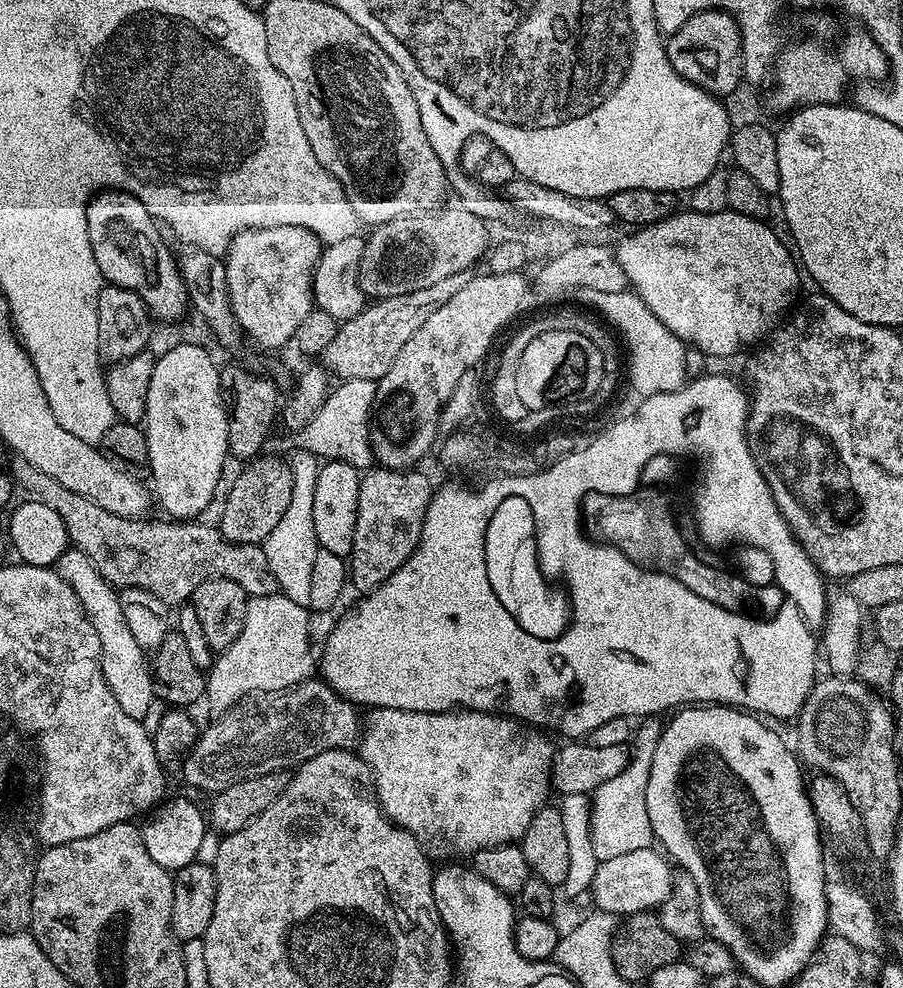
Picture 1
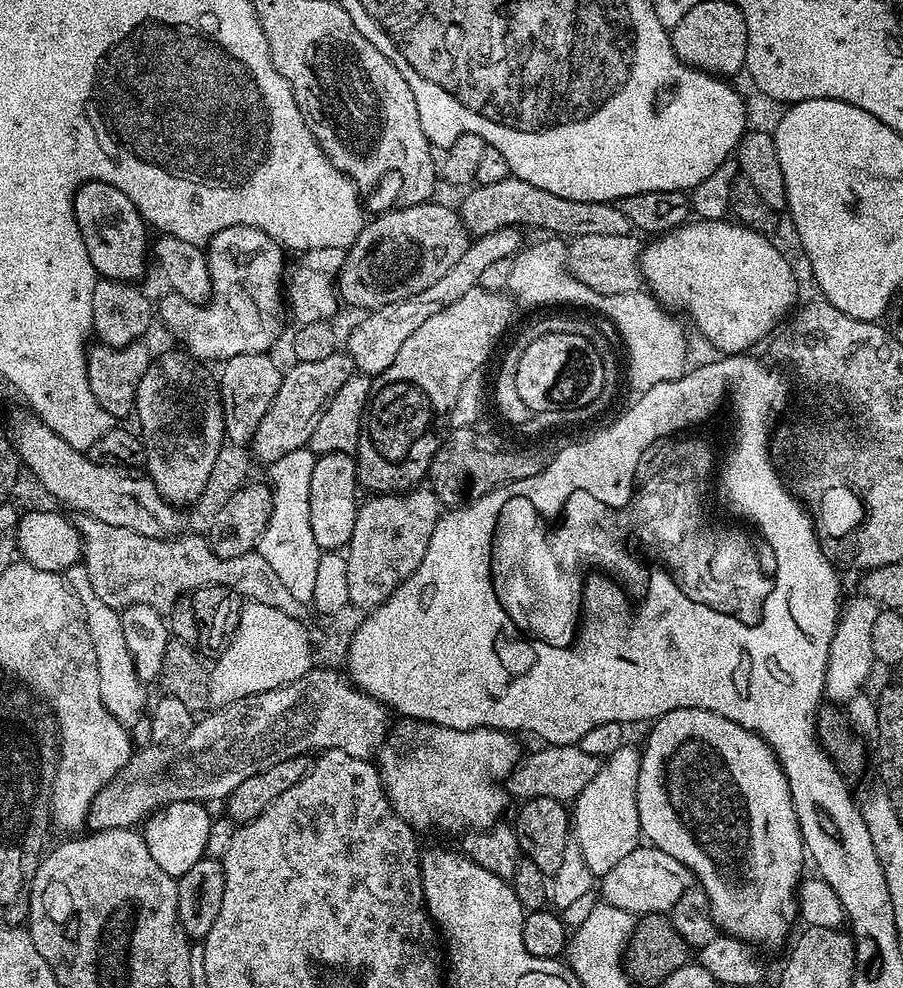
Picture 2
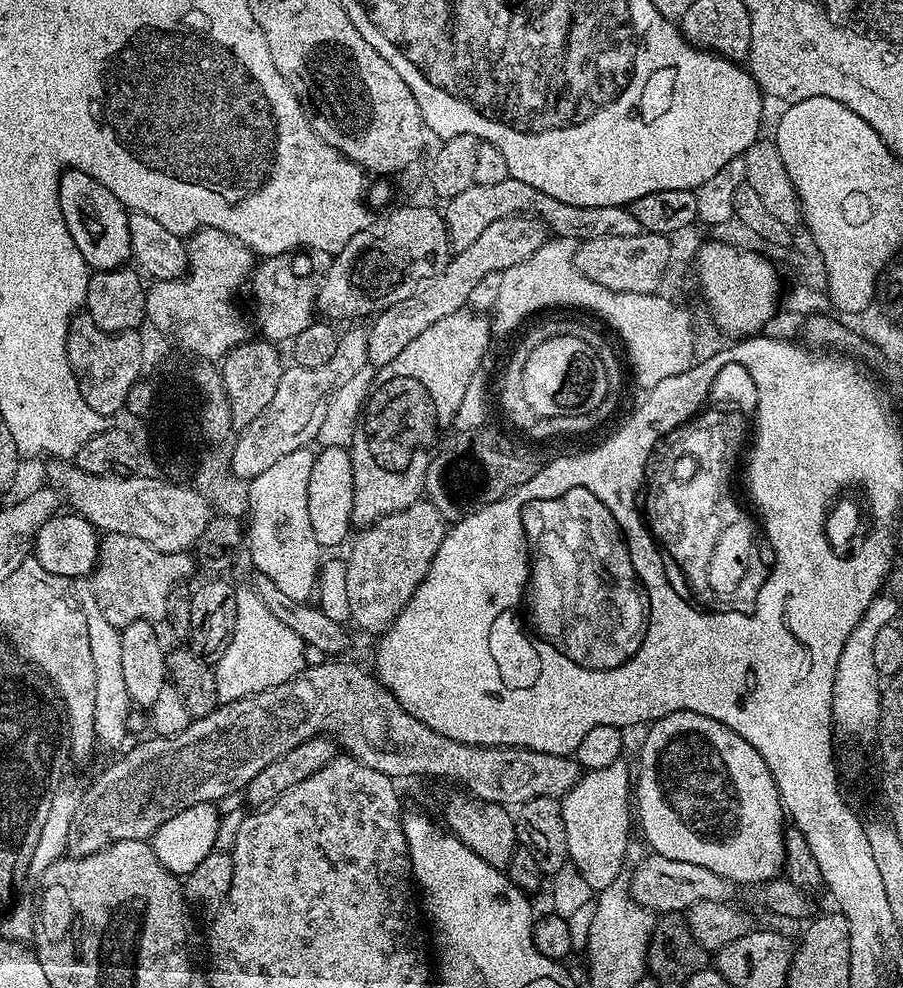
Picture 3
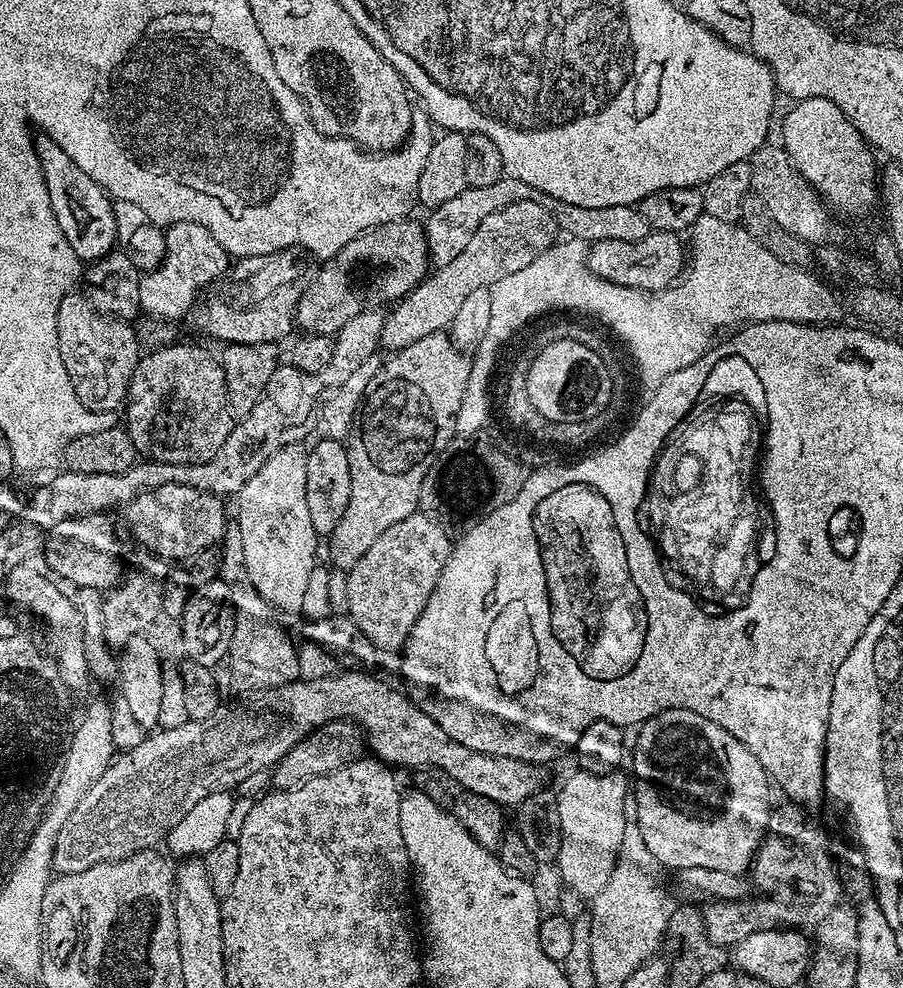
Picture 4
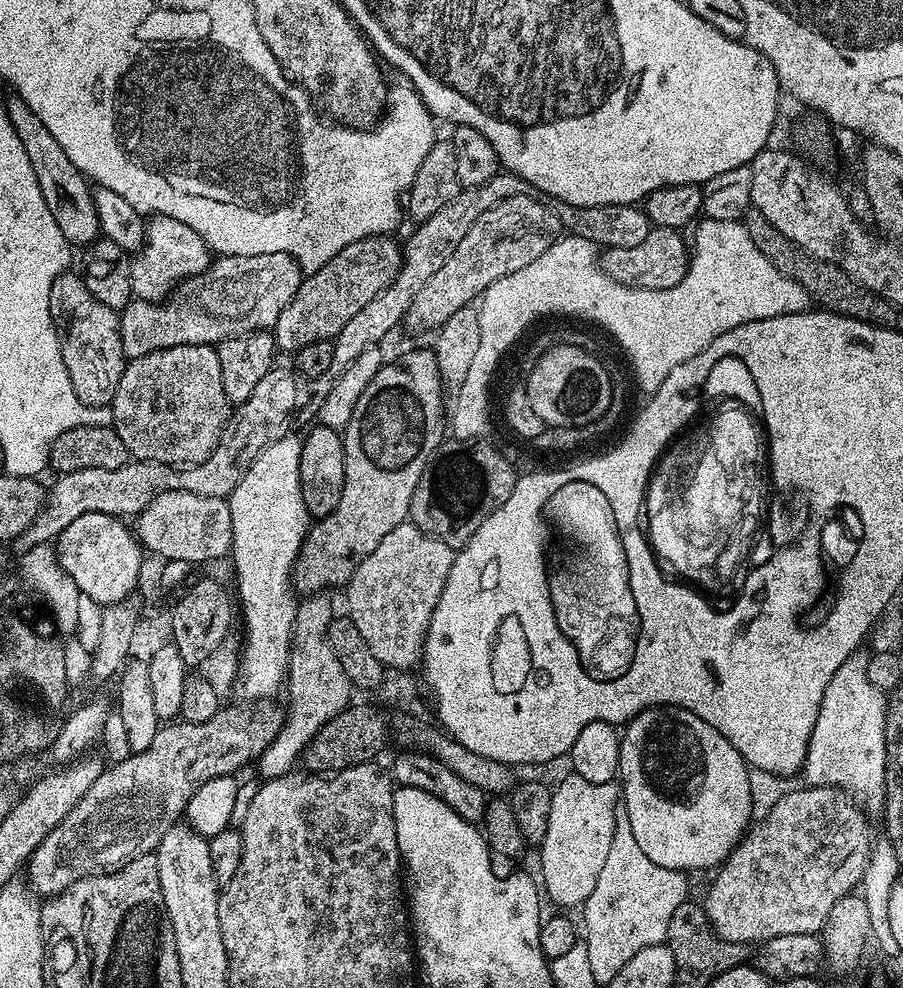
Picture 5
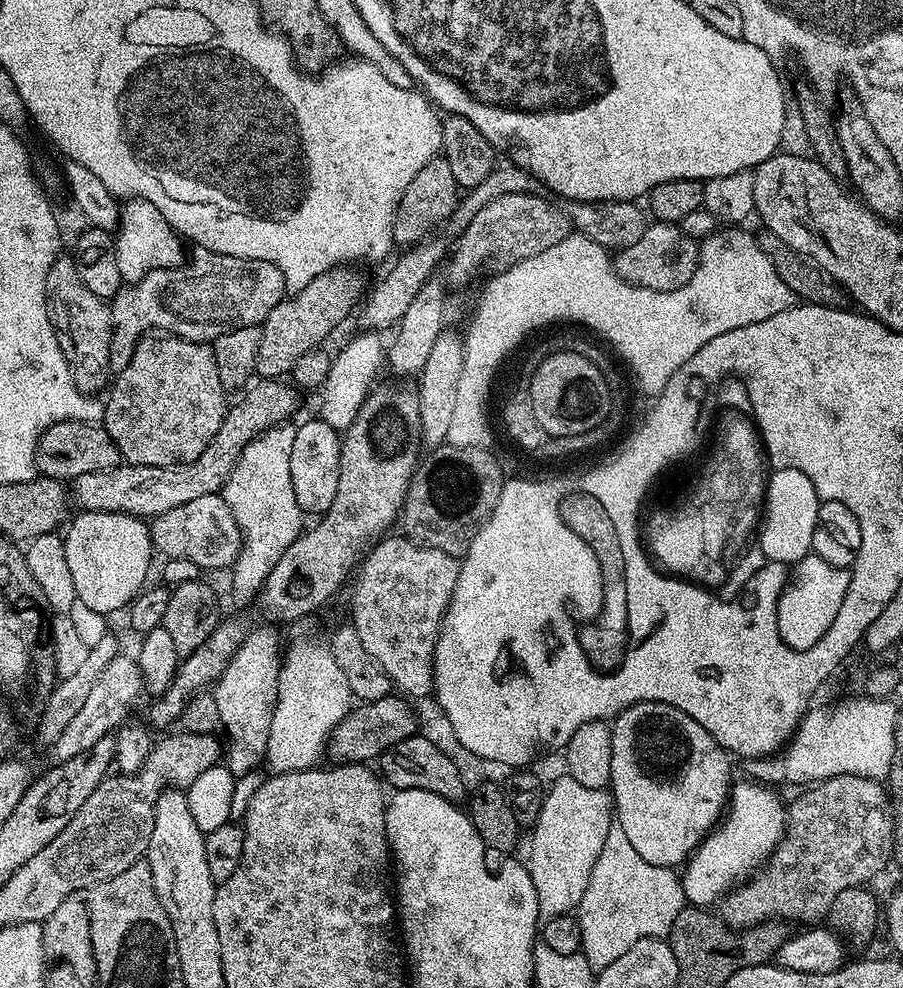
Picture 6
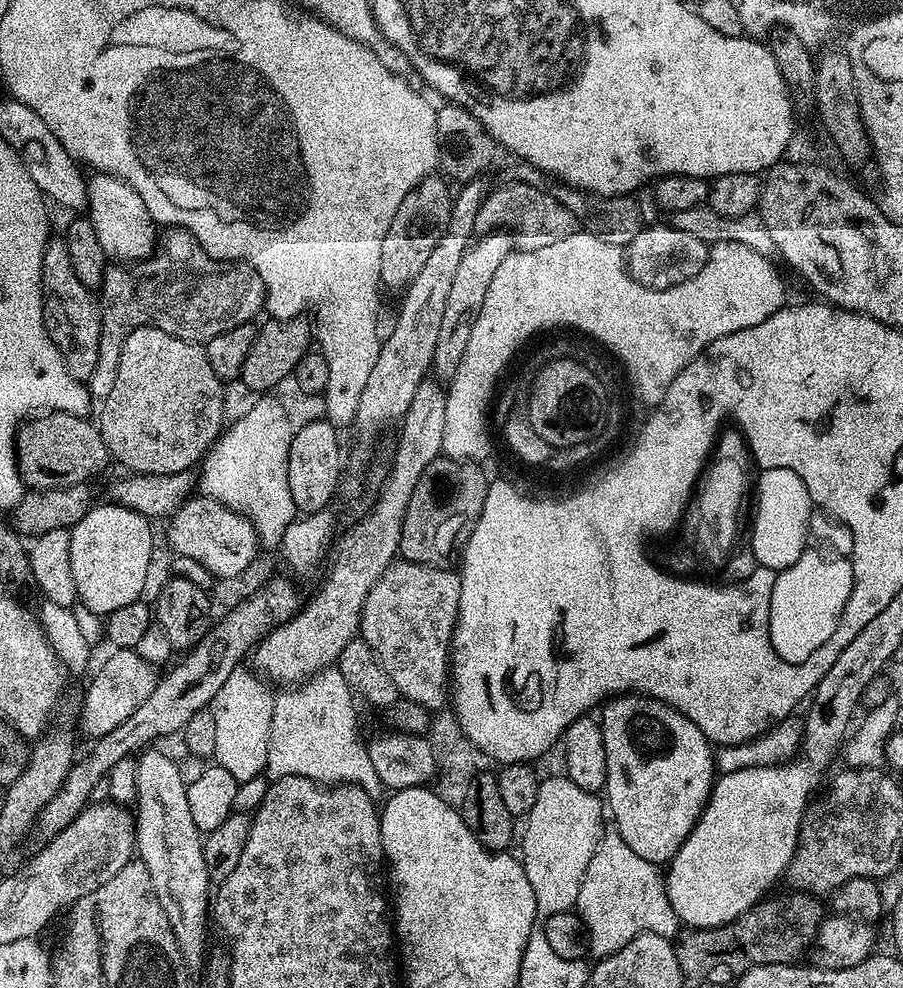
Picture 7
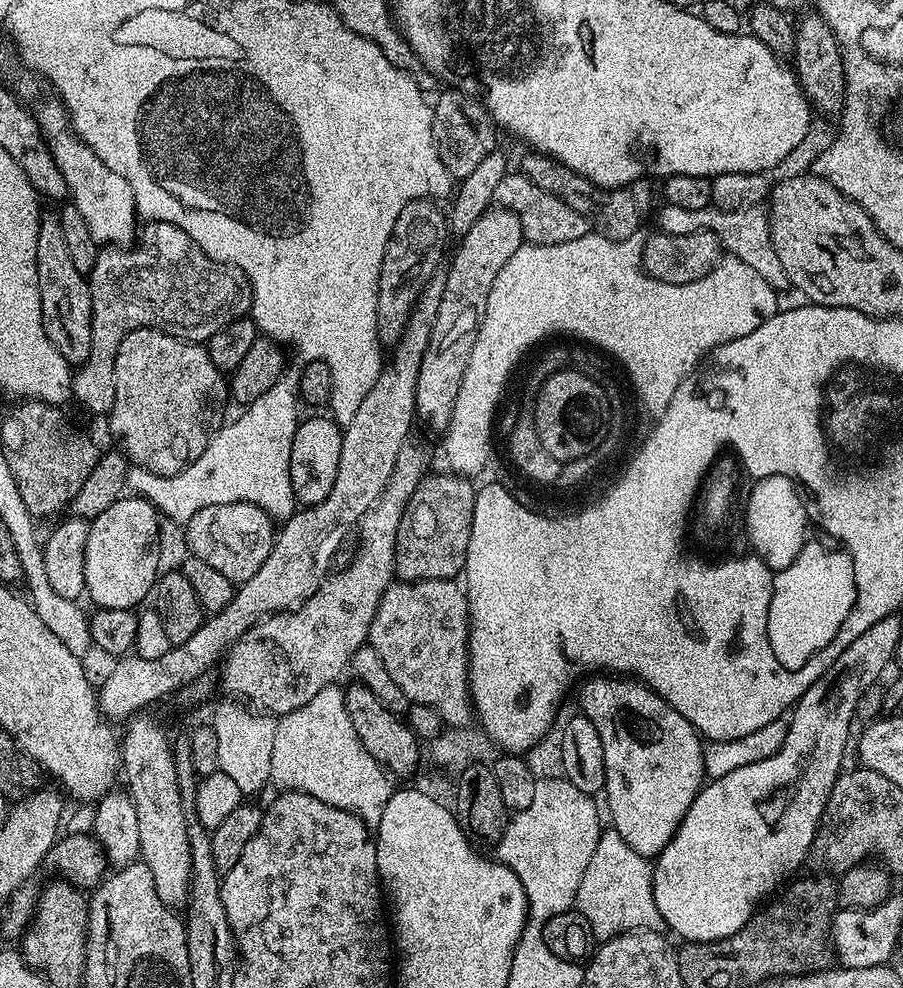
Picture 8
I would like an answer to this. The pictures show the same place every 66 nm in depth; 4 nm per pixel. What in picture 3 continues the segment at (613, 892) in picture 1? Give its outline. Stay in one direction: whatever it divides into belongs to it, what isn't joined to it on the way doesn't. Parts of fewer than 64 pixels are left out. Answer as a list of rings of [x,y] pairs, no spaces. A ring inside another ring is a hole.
[[[648,854],[648,857],[632,872],[630,891],[633,899],[656,914],[665,912],[687,913],[694,902],[728,902],[738,892],[737,885],[706,866],[694,866],[694,862],[678,862],[674,858]]]

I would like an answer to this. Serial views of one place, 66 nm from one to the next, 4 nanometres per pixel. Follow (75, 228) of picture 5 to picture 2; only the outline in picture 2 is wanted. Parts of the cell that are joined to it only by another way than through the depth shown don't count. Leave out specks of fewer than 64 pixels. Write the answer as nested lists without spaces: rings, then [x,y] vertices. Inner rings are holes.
[[[87,180],[76,191],[72,219],[78,222],[82,242],[86,242],[86,254],[90,254],[96,273],[105,280],[136,282],[141,279],[139,276],[143,274],[148,260],[150,264],[149,229],[141,212],[130,198],[126,198],[126,194],[122,194],[122,190],[101,180]]]

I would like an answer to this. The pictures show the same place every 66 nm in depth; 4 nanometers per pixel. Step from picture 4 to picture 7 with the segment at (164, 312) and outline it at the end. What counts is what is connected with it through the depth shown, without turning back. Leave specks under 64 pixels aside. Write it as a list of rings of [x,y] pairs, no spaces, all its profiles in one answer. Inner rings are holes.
[[[96,172],[86,180],[88,189],[87,219],[94,226],[94,234],[98,234],[98,242],[102,242],[102,250],[113,261],[135,262],[152,255],[158,247],[158,225],[152,219],[150,210],[146,210],[146,202],[125,180],[111,176],[108,172]]]

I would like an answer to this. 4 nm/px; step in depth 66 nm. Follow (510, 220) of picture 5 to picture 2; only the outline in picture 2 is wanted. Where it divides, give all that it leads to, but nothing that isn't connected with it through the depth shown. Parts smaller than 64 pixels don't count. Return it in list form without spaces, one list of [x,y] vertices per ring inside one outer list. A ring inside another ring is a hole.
[[[519,227],[499,228],[485,236],[477,236],[469,243],[466,254],[462,254],[462,258],[458,258],[458,262],[454,262],[454,266],[450,266],[450,270],[446,270],[446,274],[442,278],[438,278],[438,282],[434,282],[434,286],[430,286],[426,290],[422,290],[418,294],[414,294],[410,298],[406,298],[402,302],[390,302],[390,306],[382,306],[375,310],[369,311],[365,320],[360,320],[352,328],[352,333],[348,336],[348,345],[346,351],[348,357],[352,360],[353,369],[357,373],[363,374],[369,378],[375,378],[386,370],[386,366],[390,366],[390,362],[394,362],[394,357],[398,355],[398,350],[402,350],[406,338],[410,338],[410,334],[414,334],[414,330],[418,330],[418,326],[422,326],[422,322],[426,322],[426,318],[431,318],[433,314],[438,314],[438,310],[446,310],[446,306],[450,306],[450,302],[458,302],[458,298],[462,298],[462,294],[466,294],[466,290],[477,287],[482,273],[486,271],[493,262],[498,262],[498,258],[512,258],[516,253],[521,251]]]

